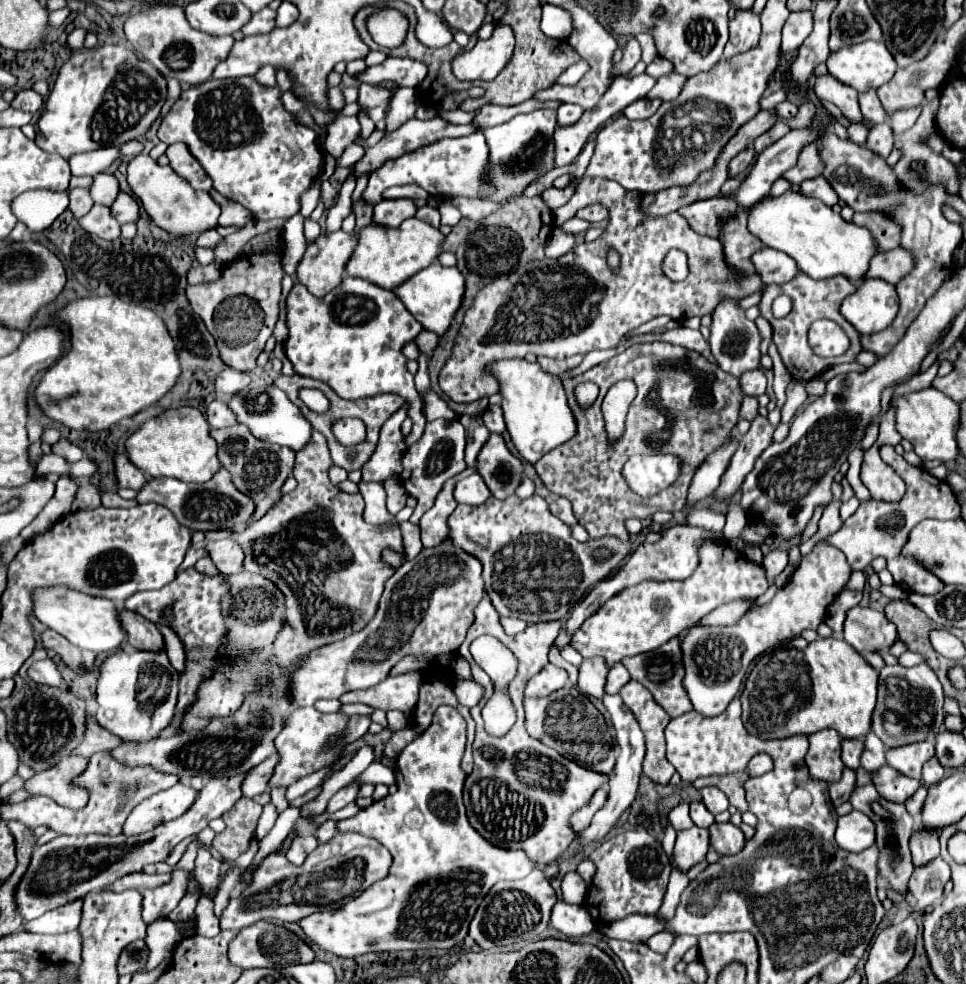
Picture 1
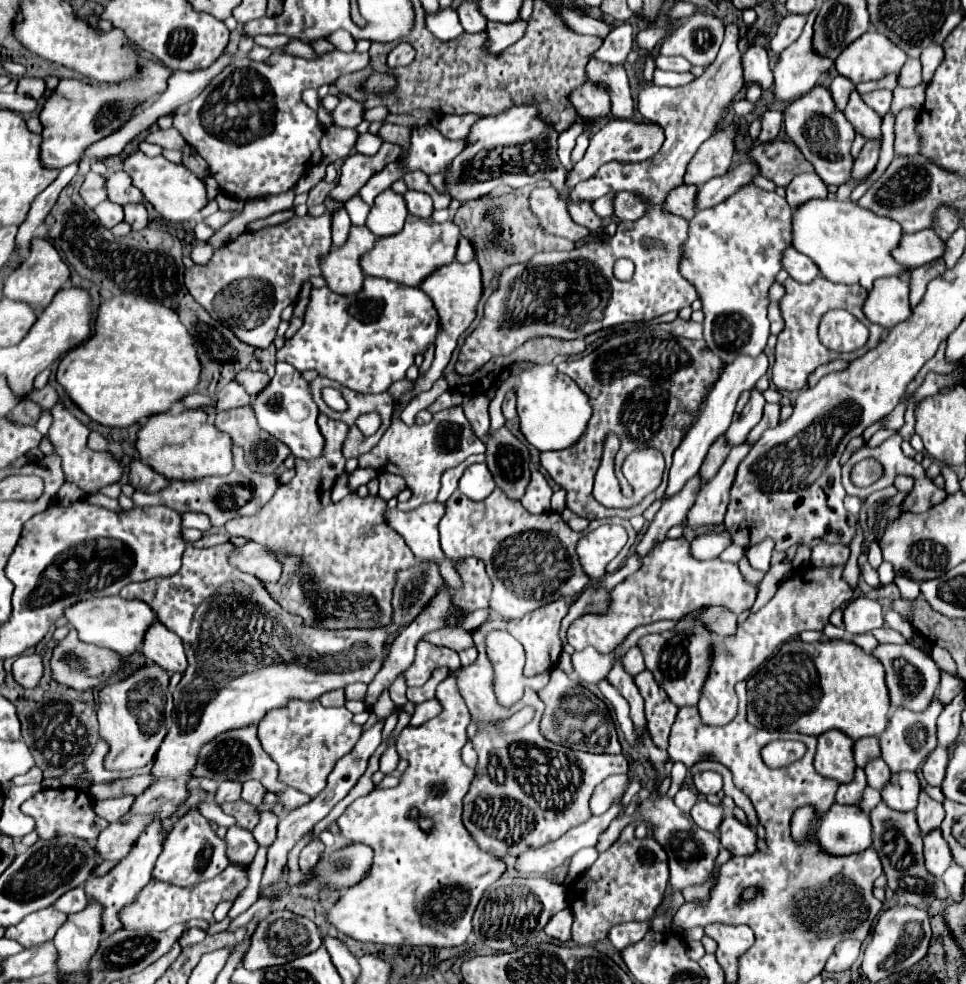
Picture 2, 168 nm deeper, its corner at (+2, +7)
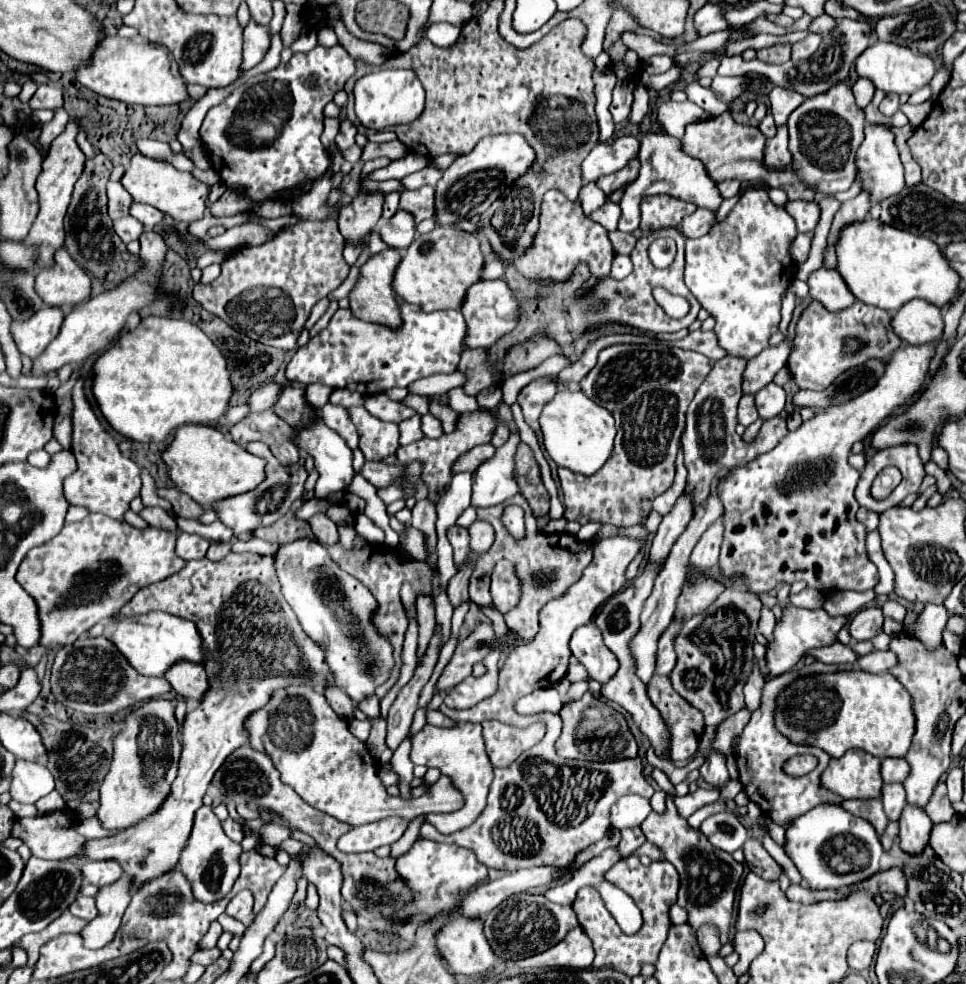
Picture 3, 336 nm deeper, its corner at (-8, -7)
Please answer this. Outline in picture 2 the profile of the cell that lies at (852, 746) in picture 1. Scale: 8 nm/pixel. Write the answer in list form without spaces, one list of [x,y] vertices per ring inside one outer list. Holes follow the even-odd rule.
[[[866,736],[854,742],[854,762],[858,768],[864,768],[874,756],[880,756],[878,740],[874,736]]]

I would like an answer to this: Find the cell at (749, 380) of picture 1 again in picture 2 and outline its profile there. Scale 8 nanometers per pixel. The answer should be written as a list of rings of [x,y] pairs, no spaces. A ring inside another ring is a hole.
[[[766,354],[762,356],[756,356],[756,358],[750,358],[750,356],[738,356],[738,360],[734,360],[732,364],[728,364],[720,376],[720,380],[714,384],[712,392],[708,394],[708,400],[706,400],[706,406],[702,408],[700,412],[700,418],[696,420],[696,424],[690,428],[690,432],[684,436],[682,444],[676,448],[674,452],[674,460],[672,460],[672,468],[670,468],[670,480],[668,480],[668,490],[666,490],[666,498],[674,496],[676,492],[680,492],[680,488],[686,484],[688,478],[692,478],[710,446],[718,440],[718,436],[722,436],[726,432],[726,428],[730,426],[732,422],[732,414],[734,414],[734,406],[736,406],[736,400],[738,396],[744,392],[744,390],[752,390],[752,386],[768,372],[768,358]]]

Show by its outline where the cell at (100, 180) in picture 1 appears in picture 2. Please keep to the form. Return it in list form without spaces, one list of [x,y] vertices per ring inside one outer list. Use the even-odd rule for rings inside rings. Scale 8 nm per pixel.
[[[122,170],[110,172],[106,176],[104,188],[106,188],[106,196],[108,196],[110,202],[122,204],[122,206],[128,204],[128,202],[142,202],[142,192],[132,186],[130,178]]]

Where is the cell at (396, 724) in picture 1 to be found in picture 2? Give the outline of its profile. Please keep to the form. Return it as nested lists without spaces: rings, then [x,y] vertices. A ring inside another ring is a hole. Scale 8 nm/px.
[[[400,674],[398,680],[390,686],[390,698],[392,698],[394,706],[398,706],[398,708],[404,708],[404,704],[408,702],[408,700],[406,700],[406,684],[404,684],[402,674]]]

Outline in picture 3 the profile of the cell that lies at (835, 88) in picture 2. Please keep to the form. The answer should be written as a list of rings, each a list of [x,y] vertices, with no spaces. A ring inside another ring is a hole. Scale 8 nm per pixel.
[[[858,78],[858,80],[856,80],[856,84],[852,86],[852,90],[854,90],[856,102],[858,102],[858,106],[860,106],[860,108],[866,108],[866,106],[870,104],[870,100],[872,100],[874,92],[876,92],[874,84],[872,84],[870,80],[866,80],[866,78]]]

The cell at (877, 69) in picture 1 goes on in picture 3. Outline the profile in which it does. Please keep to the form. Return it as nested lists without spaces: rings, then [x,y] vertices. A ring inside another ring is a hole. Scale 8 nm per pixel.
[[[876,42],[868,46],[856,60],[856,72],[874,82],[878,90],[896,92],[896,94],[912,94],[930,84],[936,74],[936,62],[928,54],[916,54],[908,46],[892,44],[892,42]]]

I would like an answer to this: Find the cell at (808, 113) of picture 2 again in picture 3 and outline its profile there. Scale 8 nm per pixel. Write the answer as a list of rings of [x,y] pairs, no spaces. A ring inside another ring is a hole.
[[[844,82],[804,100],[788,118],[792,170],[796,176],[818,194],[848,190],[856,178],[854,156],[864,140],[864,124],[864,110],[856,106],[852,88]]]

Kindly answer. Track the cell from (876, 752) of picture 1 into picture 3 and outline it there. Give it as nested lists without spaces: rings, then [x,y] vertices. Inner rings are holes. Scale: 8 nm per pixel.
[[[884,784],[882,802],[884,802],[884,814],[888,816],[888,820],[898,822],[902,810],[904,810],[904,806],[906,806],[904,786],[902,786],[902,784]]]

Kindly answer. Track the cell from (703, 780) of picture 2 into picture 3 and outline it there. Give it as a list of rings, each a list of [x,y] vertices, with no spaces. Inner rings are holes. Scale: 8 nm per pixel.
[[[706,726],[704,734],[700,738],[700,748],[698,748],[698,752],[702,752],[702,756],[704,756],[704,764],[700,766],[700,776],[710,786],[722,788],[730,780],[730,776],[726,770],[726,756],[712,748],[714,738],[716,738],[716,726]]]

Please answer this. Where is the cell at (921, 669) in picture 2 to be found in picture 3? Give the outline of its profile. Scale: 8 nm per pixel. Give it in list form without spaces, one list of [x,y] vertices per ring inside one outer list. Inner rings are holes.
[[[874,650],[874,652],[866,654],[866,656],[858,656],[858,666],[860,666],[860,670],[872,672],[872,674],[882,674],[882,672],[886,672],[888,668],[892,668],[894,664],[896,664],[896,656],[894,656],[890,650],[886,650],[886,652]]]

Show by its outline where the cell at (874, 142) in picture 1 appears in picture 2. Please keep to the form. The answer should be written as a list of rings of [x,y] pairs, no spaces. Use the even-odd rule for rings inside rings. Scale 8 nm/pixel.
[[[866,140],[864,148],[860,150],[854,168],[852,168],[852,178],[862,178],[866,174],[870,174],[876,168],[878,162],[878,154],[880,154],[880,142],[878,140]]]

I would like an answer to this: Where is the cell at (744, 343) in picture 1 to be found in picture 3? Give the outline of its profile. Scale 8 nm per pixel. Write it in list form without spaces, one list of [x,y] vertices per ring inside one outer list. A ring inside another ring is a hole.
[[[754,186],[742,192],[726,220],[712,226],[708,234],[686,240],[686,286],[716,318],[714,332],[730,356],[752,358],[778,332],[782,294],[794,270],[788,248],[796,234],[794,218],[782,206],[772,204],[766,188]]]

